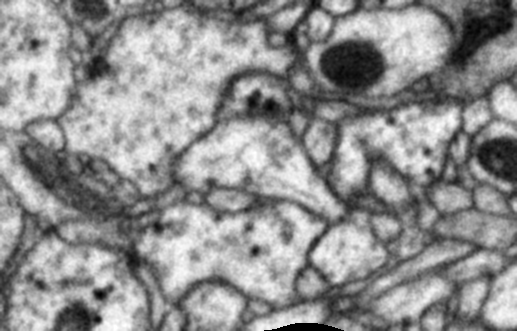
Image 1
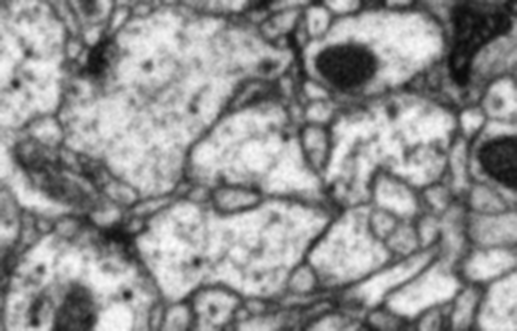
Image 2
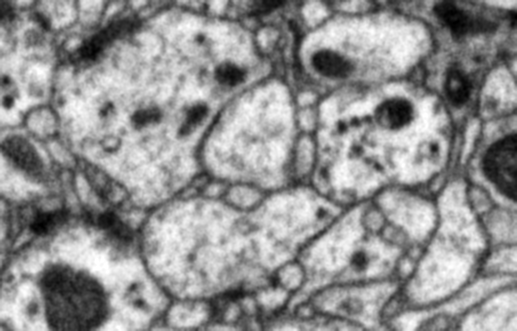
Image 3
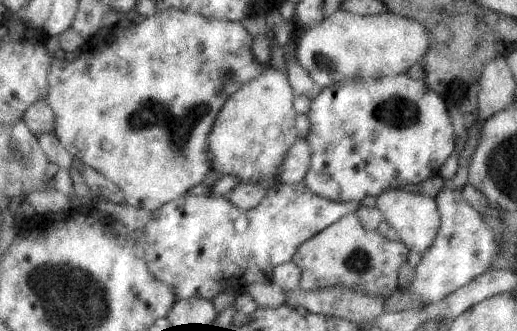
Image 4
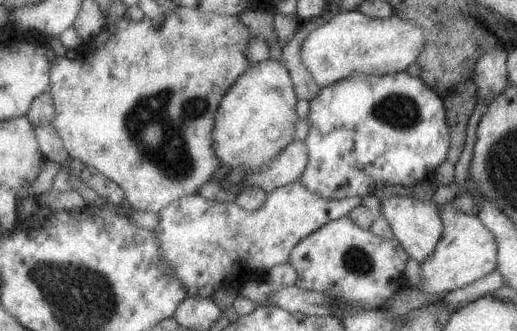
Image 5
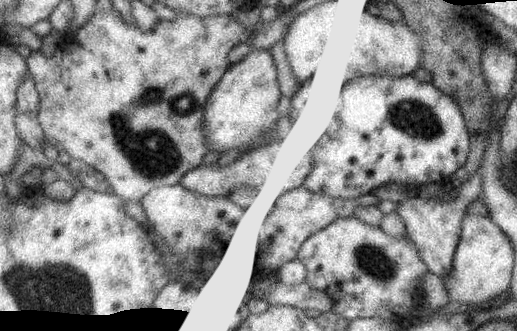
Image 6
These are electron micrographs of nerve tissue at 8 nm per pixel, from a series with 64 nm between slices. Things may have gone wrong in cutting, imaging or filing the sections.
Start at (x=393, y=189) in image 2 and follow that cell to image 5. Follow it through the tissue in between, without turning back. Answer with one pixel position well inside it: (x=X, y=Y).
(x=418, y=224)

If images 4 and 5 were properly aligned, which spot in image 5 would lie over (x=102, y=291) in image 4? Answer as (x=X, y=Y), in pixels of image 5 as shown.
(x=109, y=289)

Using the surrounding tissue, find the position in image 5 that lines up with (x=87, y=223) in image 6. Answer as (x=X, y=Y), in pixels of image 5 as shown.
(x=102, y=232)

